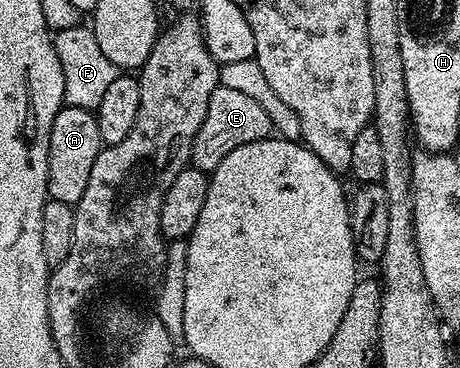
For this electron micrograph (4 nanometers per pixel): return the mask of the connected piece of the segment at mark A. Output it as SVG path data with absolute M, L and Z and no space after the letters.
M63 106L59 114L55 114L55 122L51 122L49 135L47 154L49 199L77 205L83 198L83 190L87 190L87 182L91 179L91 166L95 166L95 158L102 147L96 115L87 109Z

